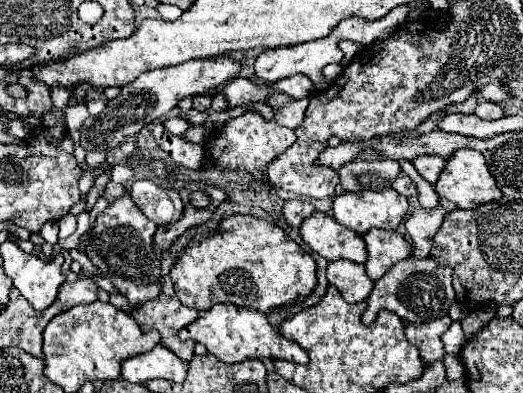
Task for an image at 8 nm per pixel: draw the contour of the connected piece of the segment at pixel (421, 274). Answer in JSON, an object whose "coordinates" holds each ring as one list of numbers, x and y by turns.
{"coordinates":[[408,256,402,262,394,264,380,280,374,282,374,288,366,300,366,310,362,322,370,324,380,310,390,310,400,316,404,322,428,322,448,314,448,308,454,300,452,288,452,270,448,266,436,264,432,258]]}

